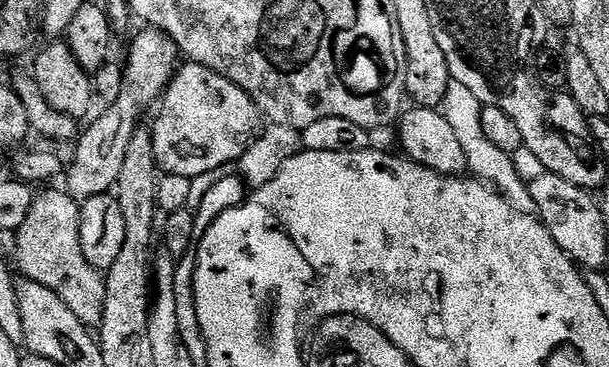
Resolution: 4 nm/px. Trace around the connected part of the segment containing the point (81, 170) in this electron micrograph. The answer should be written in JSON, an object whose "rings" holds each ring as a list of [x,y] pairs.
{"rings":[[[149,26],[141,30],[143,32],[131,42],[130,53],[126,56],[120,98],[115,104],[105,105],[101,109],[103,112],[98,117],[95,115],[87,128],[85,125],[84,131],[73,145],[74,161],[71,164],[69,161],[65,169],[64,188],[79,202],[107,195],[117,185],[120,169],[124,166],[124,154],[128,154],[128,142],[132,142],[132,134],[140,126],[141,120],[138,119],[141,118],[142,111],[165,93],[179,67],[178,47],[171,42],[167,33]]]}

